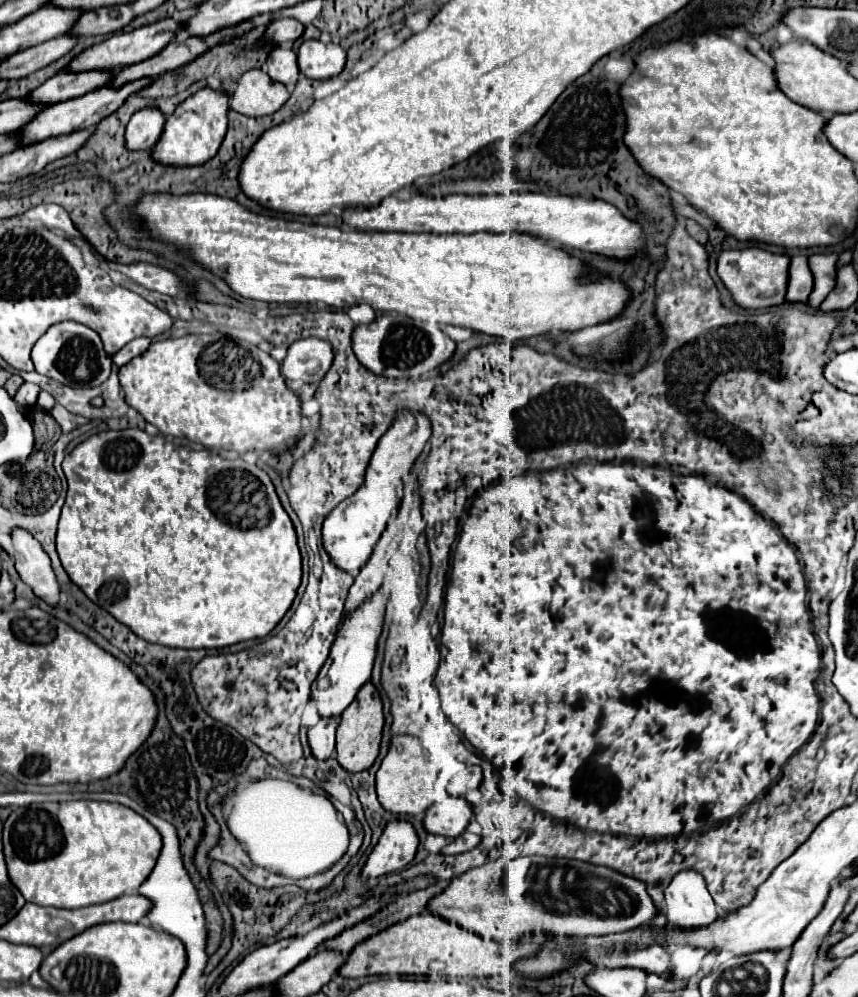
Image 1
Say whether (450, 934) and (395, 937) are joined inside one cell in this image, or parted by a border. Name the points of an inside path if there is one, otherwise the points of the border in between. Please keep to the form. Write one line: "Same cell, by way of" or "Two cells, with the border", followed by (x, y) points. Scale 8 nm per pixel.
Same cell, by way of (442, 943), (402, 933)

